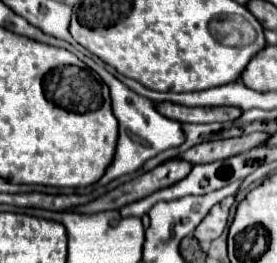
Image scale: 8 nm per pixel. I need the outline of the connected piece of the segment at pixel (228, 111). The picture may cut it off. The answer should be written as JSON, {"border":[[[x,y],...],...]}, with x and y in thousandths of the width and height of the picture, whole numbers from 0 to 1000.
{"border":[[[567,392],[567,422],[646,468],[805,468],[848,460],[877,430],[856,407],[668,407],[639,392]]]}

